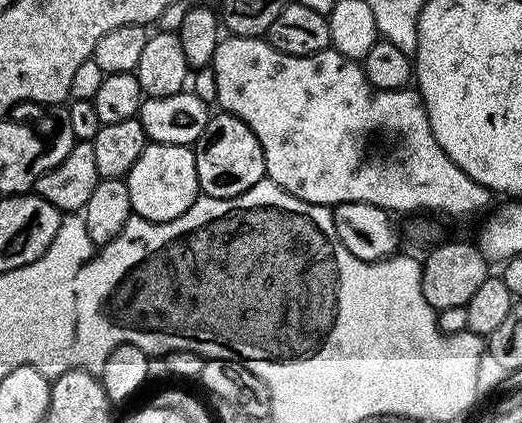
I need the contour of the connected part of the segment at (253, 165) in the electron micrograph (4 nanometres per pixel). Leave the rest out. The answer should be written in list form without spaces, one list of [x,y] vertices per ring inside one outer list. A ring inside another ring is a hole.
[[[219,112],[212,115],[193,151],[196,156],[196,176],[200,191],[206,197],[231,199],[249,191],[266,177],[265,157],[258,137],[251,132],[249,125],[233,114]]]

